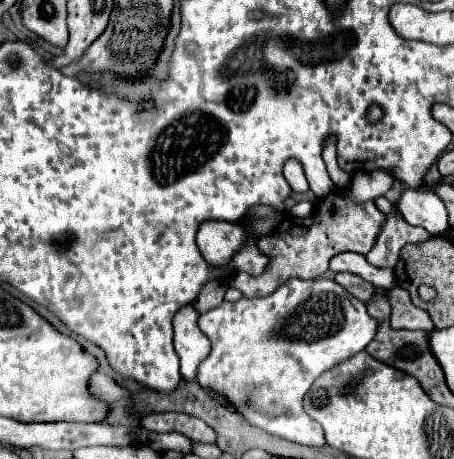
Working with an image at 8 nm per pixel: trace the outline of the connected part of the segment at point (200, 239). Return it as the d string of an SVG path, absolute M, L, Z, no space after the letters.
M205 221L197 233L197 245L207 263L221 267L239 249L247 233L247 229L227 221Z

